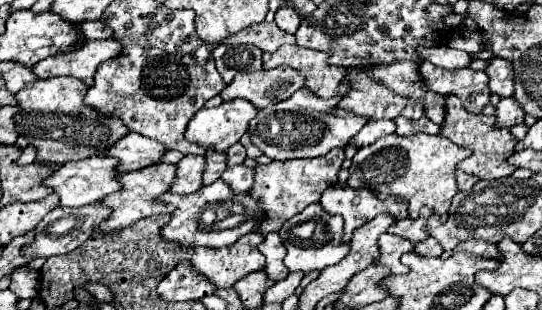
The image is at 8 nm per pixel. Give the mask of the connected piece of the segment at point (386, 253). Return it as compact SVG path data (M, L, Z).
M382 234L380 236L380 264L386 264L392 274L406 274L406 266L400 262L400 256L406 252L414 250L414 242L408 242L400 236L392 236L392 234Z

